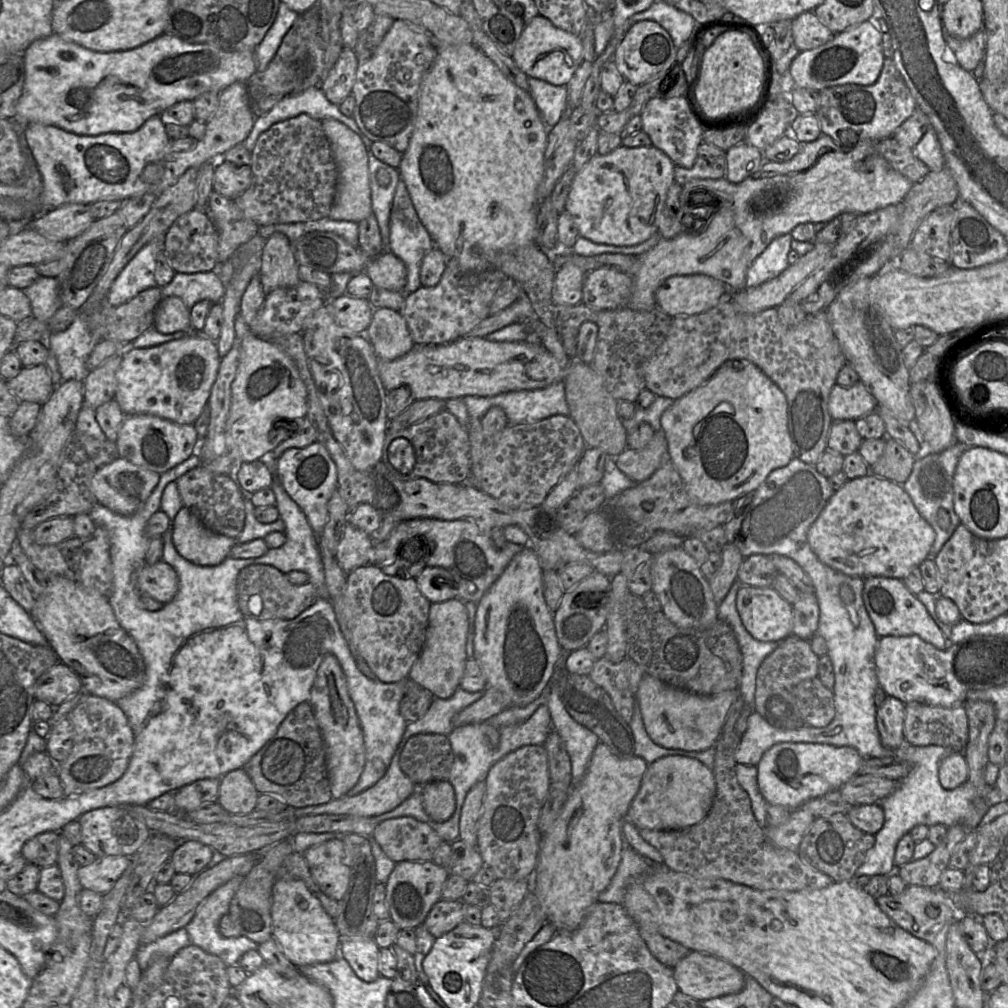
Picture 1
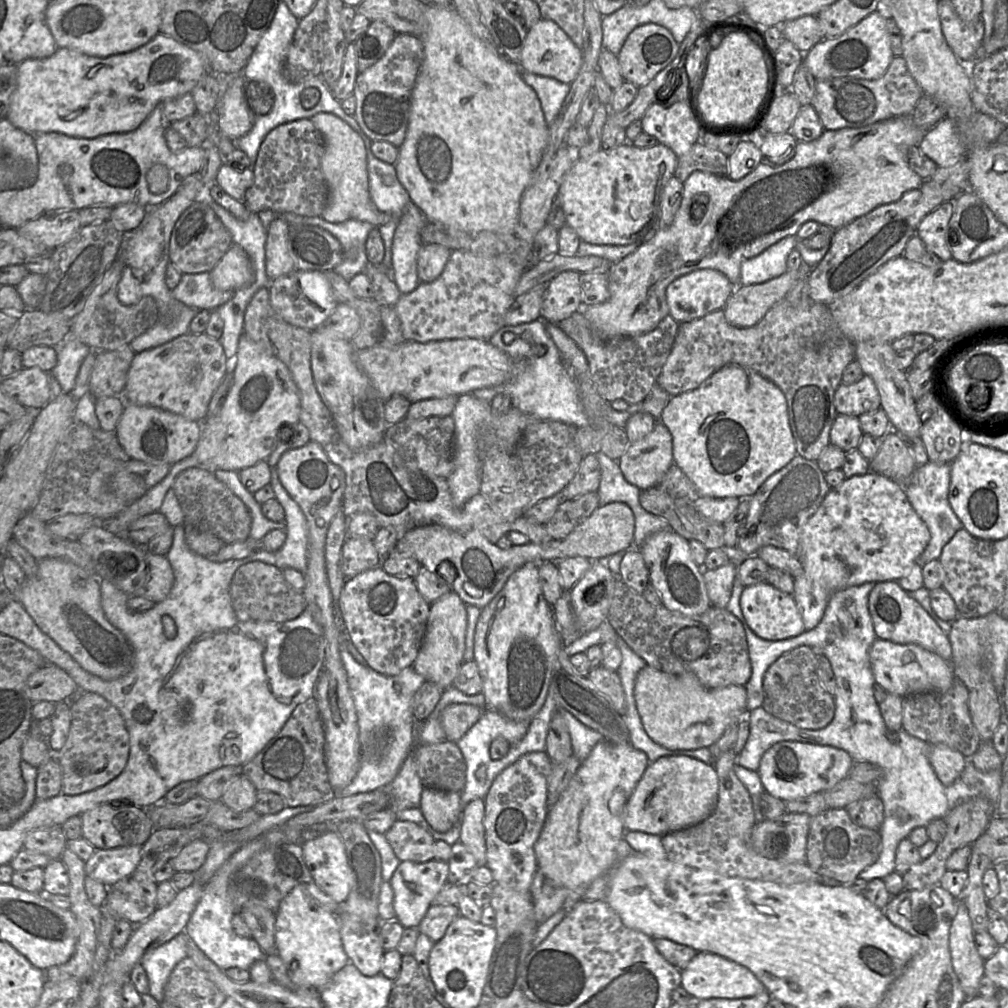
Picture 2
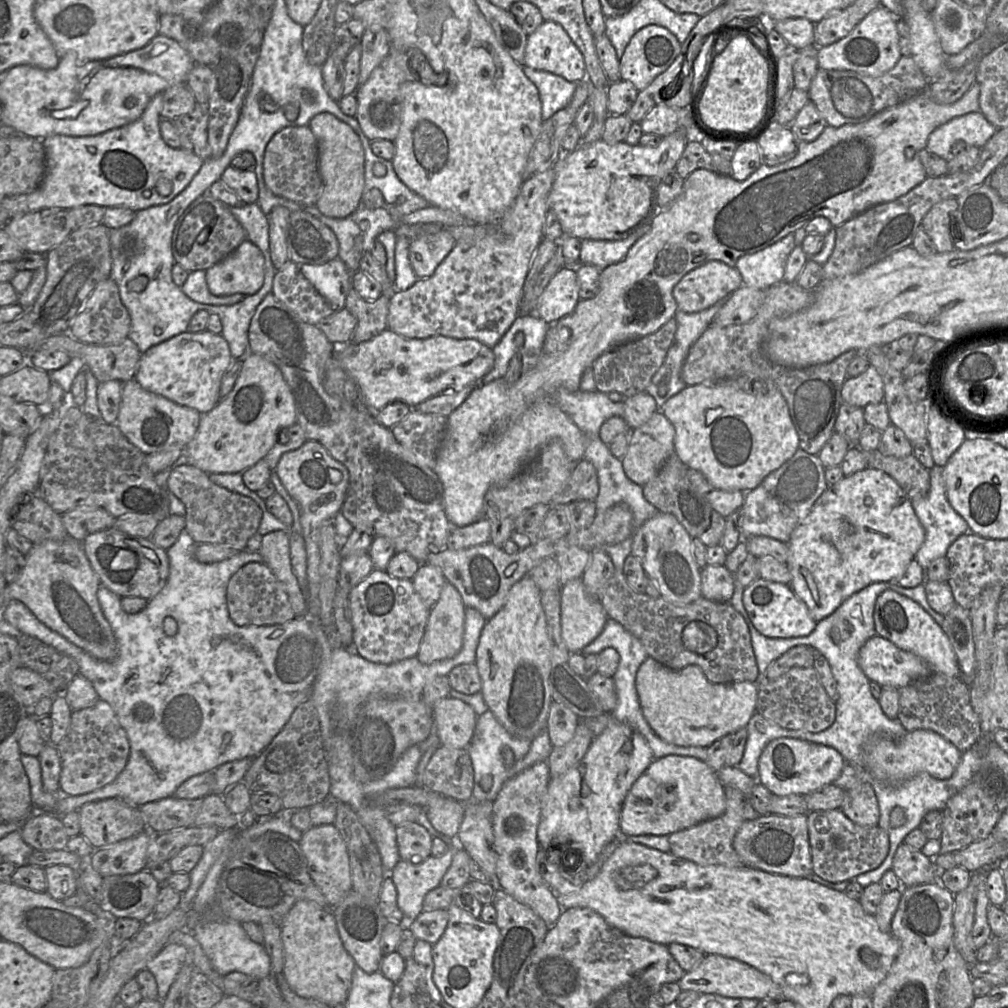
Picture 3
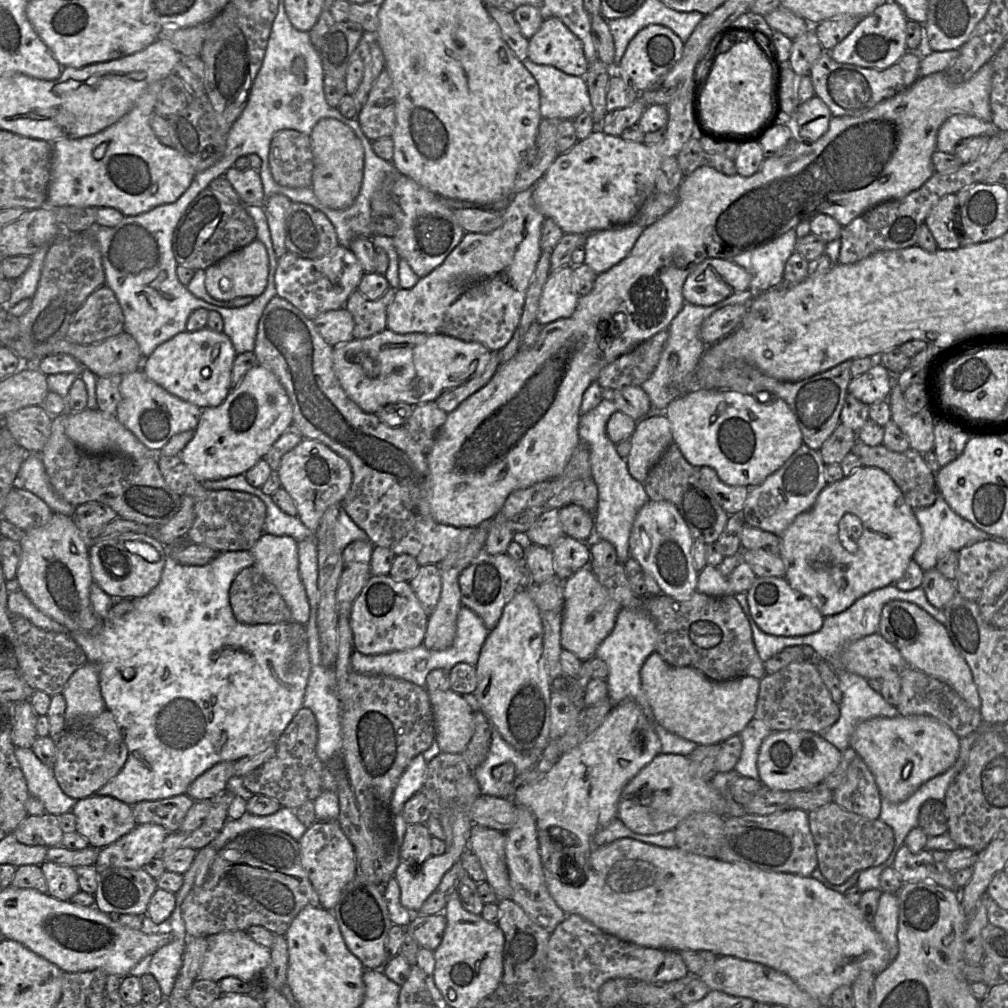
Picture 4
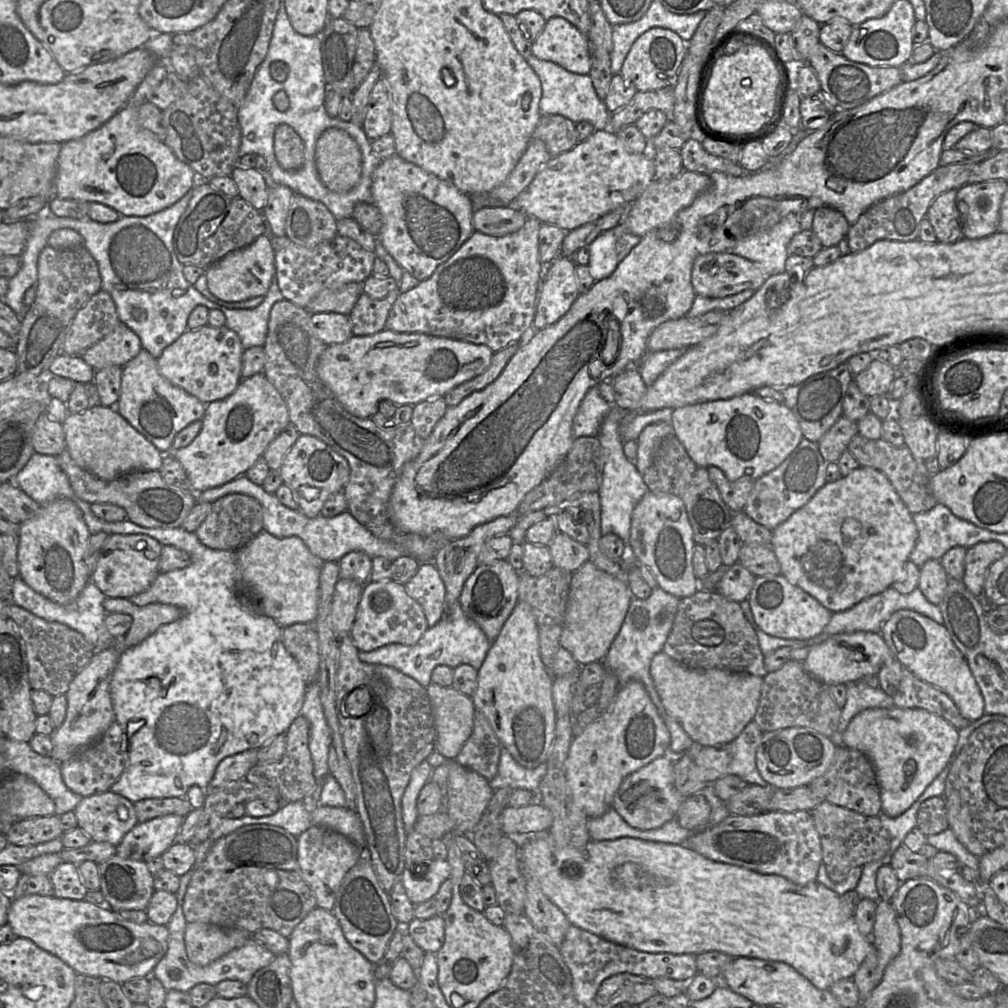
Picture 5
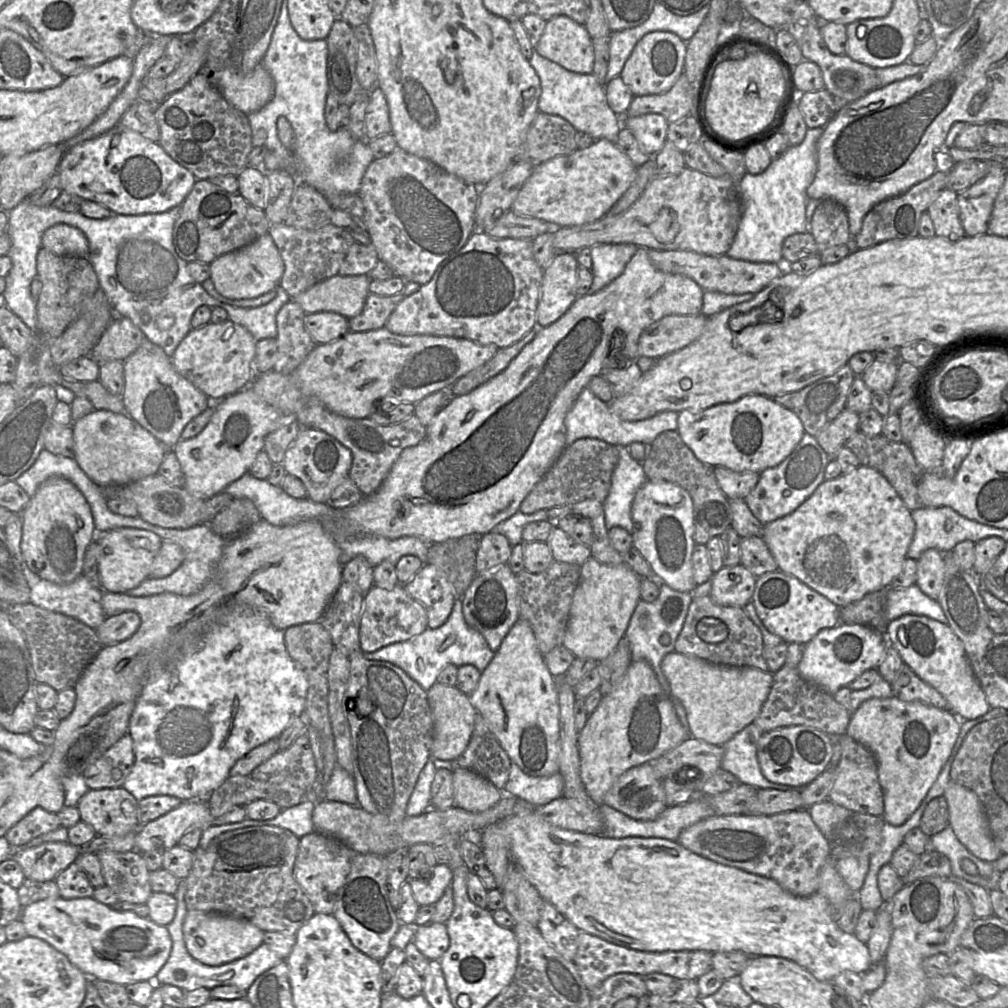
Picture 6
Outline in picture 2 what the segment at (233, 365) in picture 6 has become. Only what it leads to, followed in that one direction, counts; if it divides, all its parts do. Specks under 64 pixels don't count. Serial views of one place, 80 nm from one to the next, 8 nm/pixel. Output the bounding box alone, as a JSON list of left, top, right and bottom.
[123,333,230,421]

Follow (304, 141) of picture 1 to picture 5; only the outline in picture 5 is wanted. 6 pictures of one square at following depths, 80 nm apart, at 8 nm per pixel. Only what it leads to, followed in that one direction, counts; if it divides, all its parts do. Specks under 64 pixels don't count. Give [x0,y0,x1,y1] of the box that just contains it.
[274,124,305,171]

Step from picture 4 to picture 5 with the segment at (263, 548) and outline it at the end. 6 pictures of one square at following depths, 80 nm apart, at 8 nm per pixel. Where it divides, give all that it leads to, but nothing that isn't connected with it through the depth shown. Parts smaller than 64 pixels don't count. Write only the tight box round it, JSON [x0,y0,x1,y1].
[235,530,324,628]

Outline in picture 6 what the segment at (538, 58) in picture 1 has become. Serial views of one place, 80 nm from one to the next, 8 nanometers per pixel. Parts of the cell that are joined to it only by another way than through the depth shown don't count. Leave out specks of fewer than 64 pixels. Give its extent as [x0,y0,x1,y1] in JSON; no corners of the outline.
[534,15,593,74]

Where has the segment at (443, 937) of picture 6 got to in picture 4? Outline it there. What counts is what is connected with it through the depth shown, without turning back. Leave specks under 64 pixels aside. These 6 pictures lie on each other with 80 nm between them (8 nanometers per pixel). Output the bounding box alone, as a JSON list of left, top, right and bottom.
[405,913,447,951]

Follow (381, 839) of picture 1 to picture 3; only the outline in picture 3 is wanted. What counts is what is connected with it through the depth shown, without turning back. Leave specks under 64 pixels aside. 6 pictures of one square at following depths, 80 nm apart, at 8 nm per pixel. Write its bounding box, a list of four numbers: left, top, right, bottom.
[396,822,433,864]

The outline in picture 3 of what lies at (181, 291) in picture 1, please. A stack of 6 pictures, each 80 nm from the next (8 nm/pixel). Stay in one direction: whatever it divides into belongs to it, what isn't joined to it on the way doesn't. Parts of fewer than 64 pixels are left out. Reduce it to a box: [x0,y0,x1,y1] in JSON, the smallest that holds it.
[181,270,244,305]

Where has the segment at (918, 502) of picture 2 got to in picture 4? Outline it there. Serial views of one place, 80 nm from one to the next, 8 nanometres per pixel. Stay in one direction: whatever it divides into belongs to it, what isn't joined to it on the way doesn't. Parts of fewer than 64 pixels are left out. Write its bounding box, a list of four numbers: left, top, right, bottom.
[913,495,993,572]

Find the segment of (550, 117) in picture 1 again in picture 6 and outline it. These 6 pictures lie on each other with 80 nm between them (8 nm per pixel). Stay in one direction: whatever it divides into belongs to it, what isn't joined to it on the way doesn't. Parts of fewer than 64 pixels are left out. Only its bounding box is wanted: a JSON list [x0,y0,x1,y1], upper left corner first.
[528,50,622,143]

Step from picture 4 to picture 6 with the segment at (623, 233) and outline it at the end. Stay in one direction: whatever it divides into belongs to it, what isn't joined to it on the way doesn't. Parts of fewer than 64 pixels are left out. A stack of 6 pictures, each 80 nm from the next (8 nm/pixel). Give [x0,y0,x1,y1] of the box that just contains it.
[589,244,638,294]

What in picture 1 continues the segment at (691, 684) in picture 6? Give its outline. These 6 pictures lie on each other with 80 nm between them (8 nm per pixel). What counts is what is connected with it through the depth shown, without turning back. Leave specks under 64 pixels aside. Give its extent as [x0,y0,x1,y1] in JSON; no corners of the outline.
[637,673,740,751]

